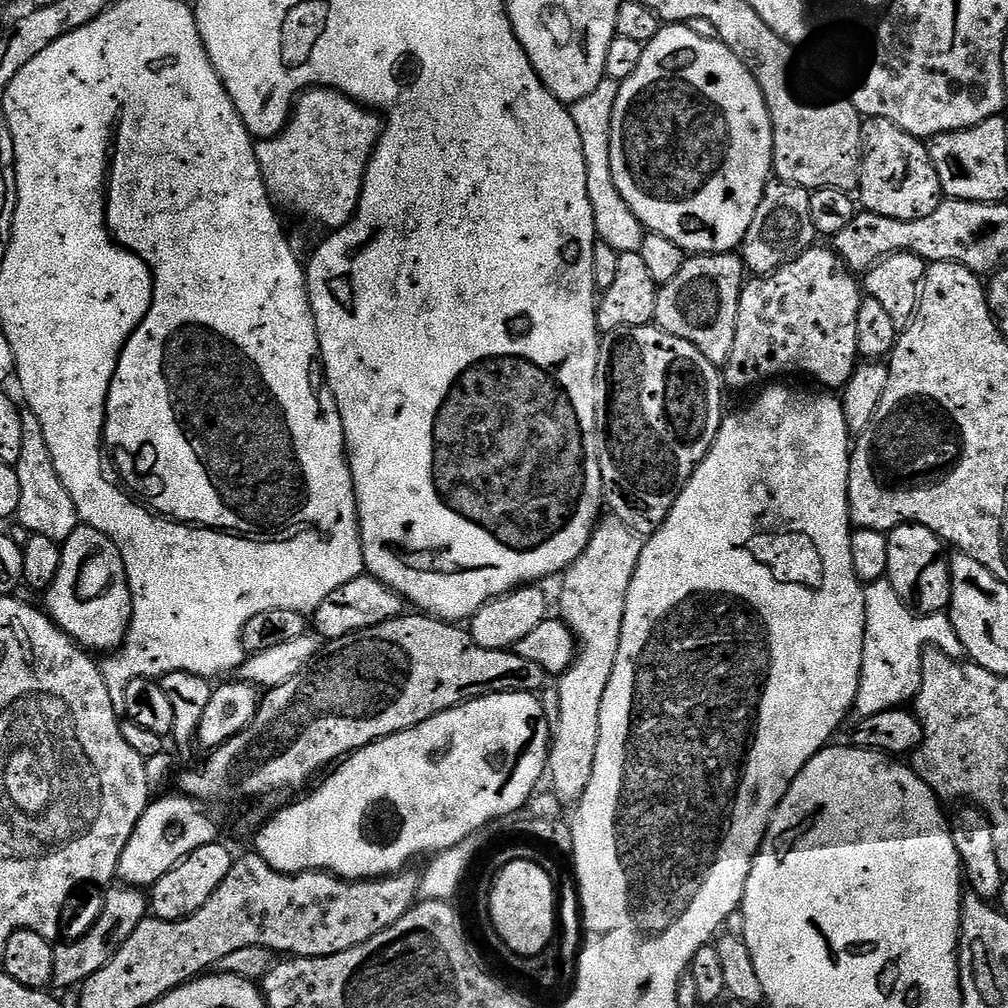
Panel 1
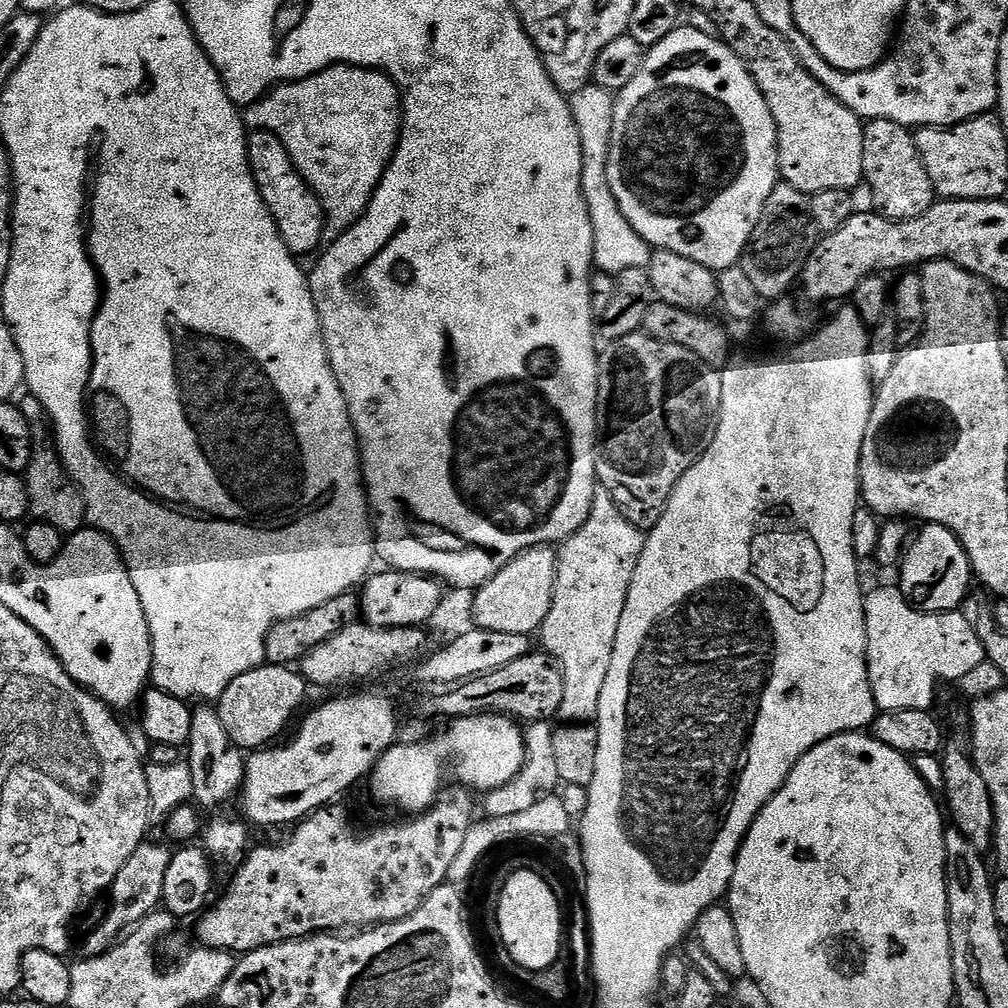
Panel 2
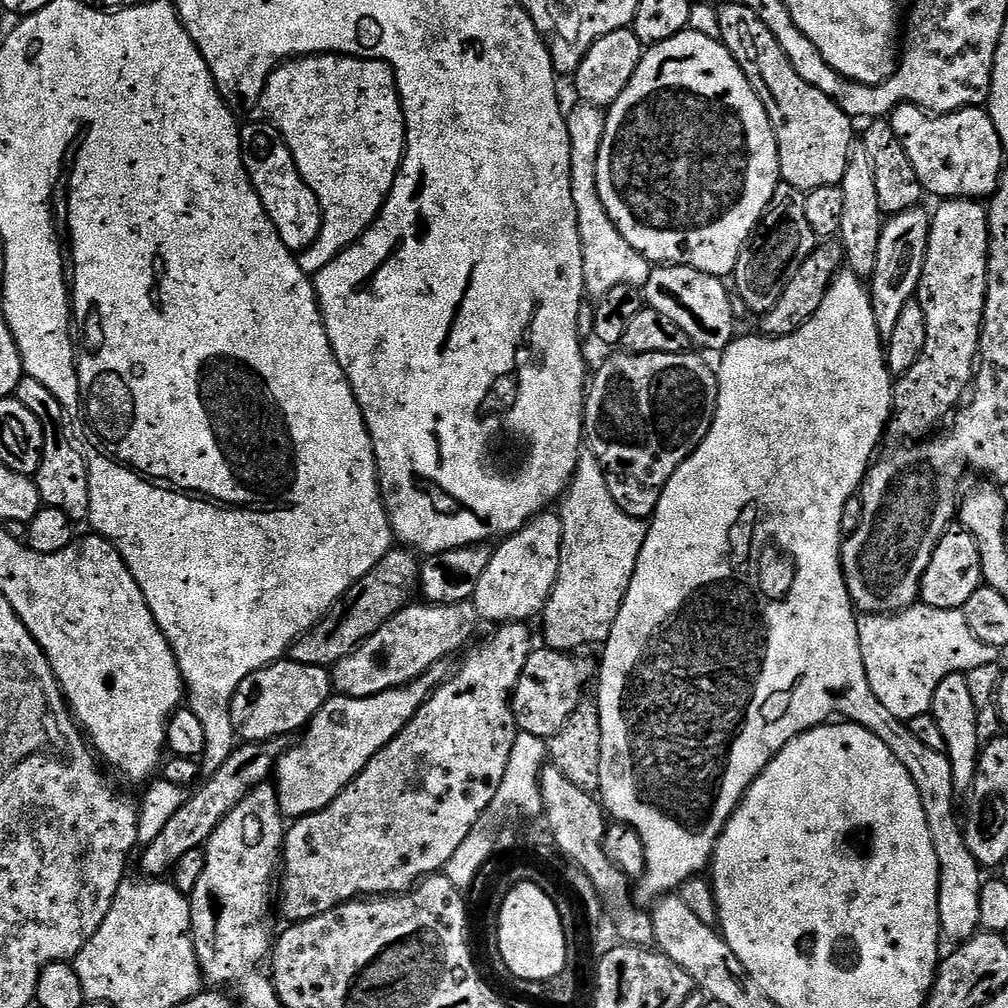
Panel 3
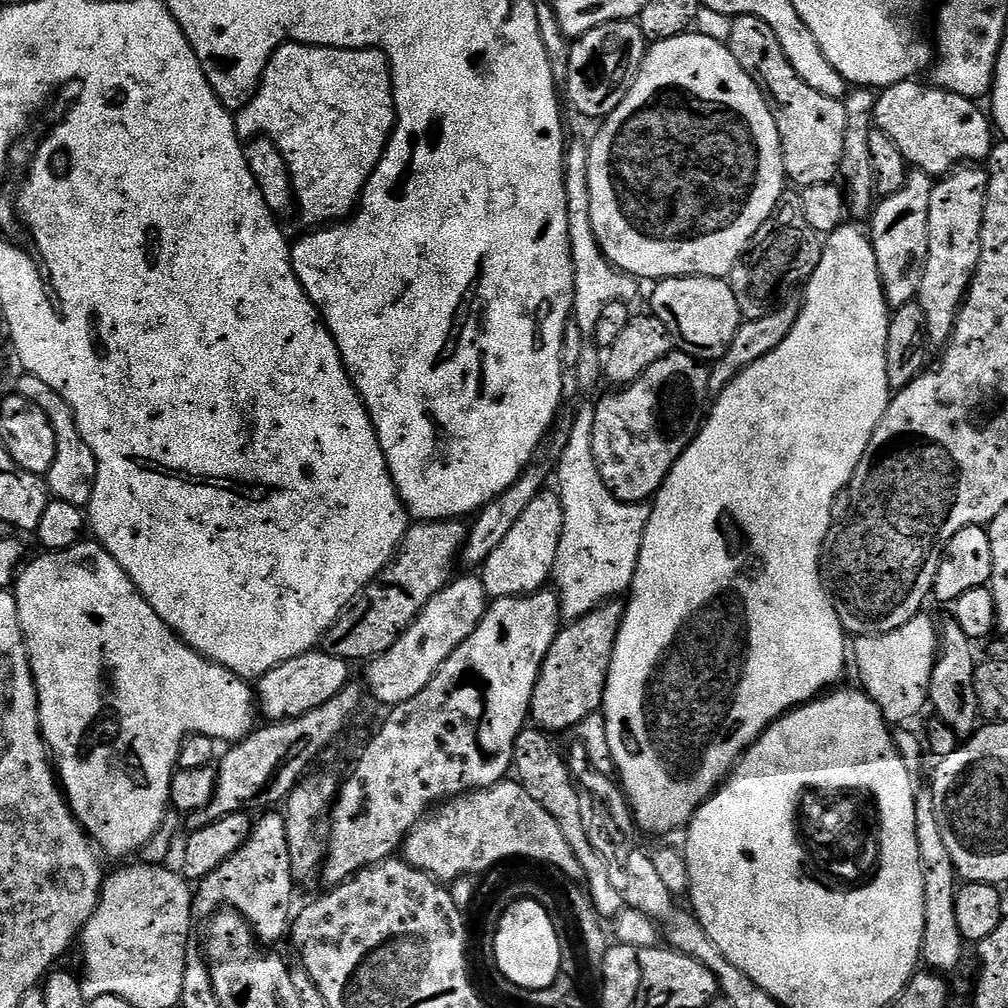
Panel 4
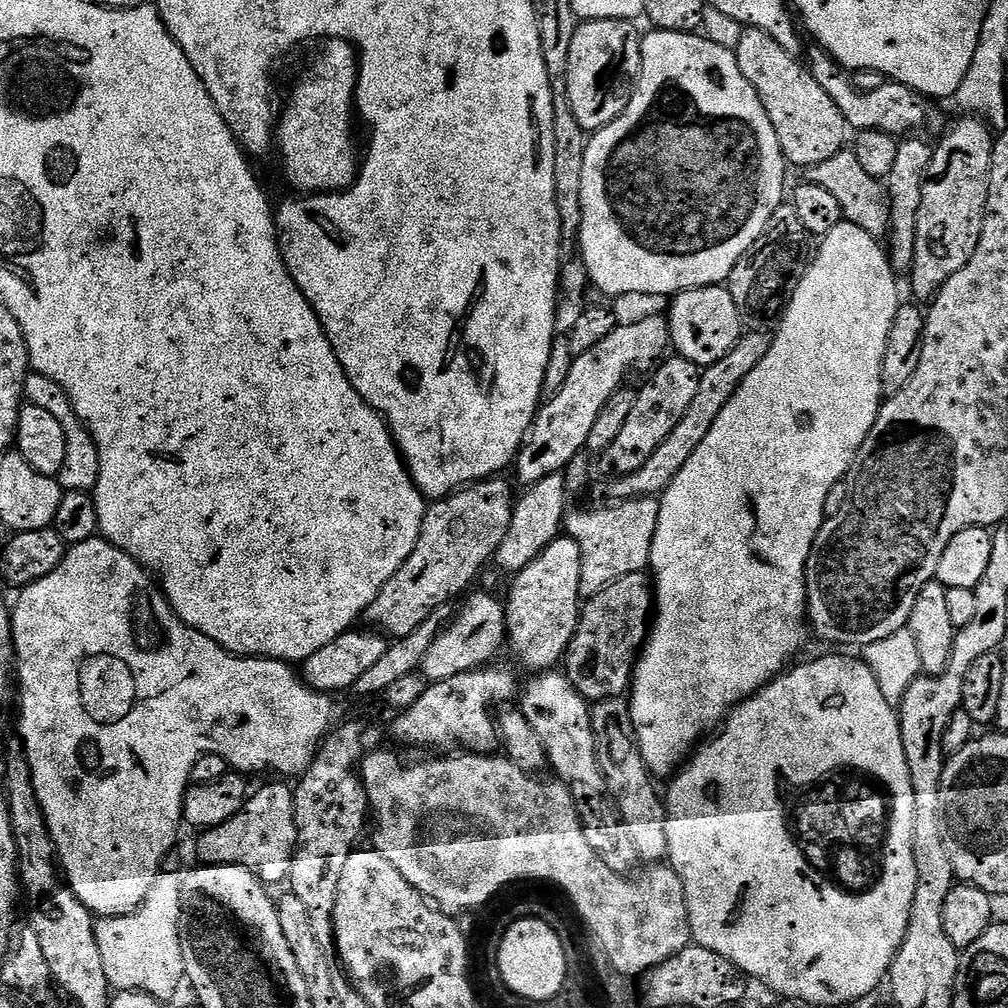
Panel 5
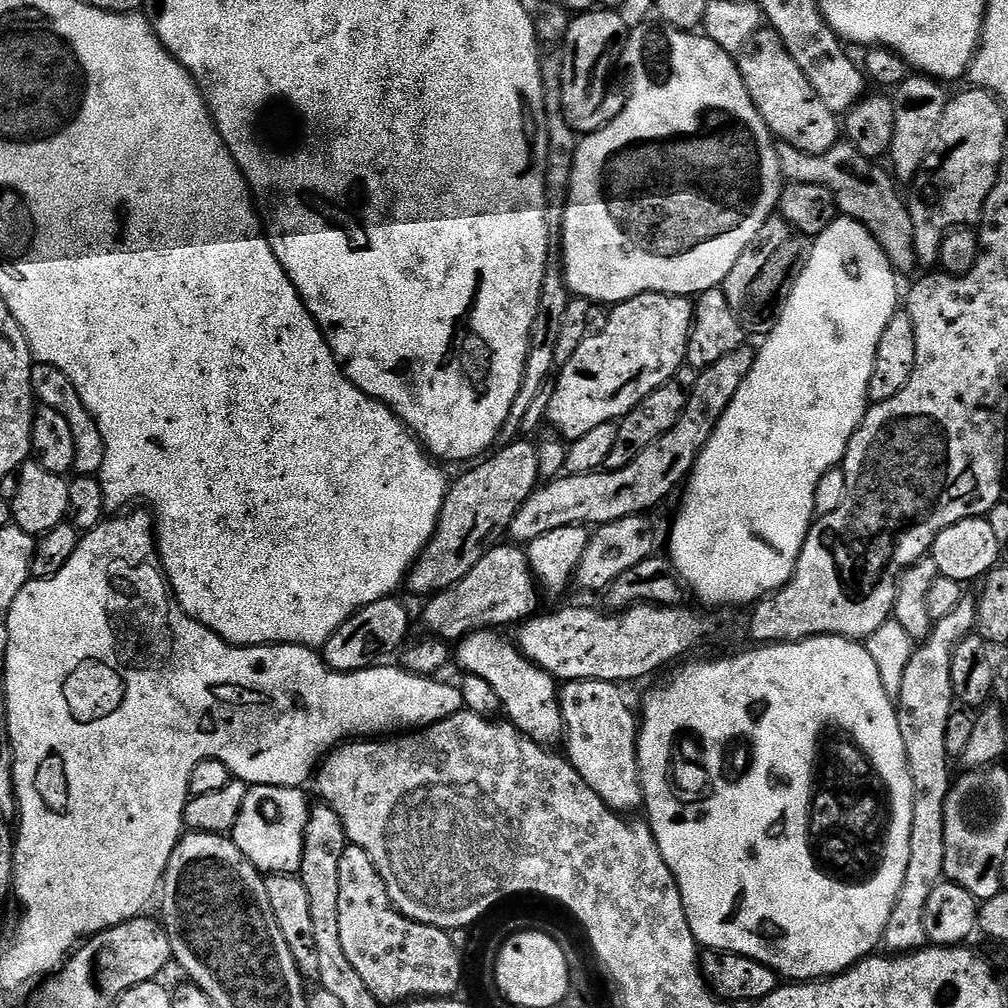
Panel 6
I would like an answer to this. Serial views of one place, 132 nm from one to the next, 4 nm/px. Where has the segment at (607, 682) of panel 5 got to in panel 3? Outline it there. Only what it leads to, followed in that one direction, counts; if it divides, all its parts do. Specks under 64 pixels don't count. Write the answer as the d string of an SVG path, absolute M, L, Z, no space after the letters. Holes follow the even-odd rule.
M547 646L537 647L529 654L511 698L512 713L520 732L543 738L558 734L563 723L582 703L580 695L583 694L588 679L591 676L593 679L594 676L594 660L584 655L588 654L575 656Z

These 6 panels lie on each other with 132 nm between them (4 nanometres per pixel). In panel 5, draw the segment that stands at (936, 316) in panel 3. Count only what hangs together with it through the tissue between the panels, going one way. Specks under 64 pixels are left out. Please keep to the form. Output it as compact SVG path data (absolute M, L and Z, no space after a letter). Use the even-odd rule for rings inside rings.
M960 118L948 134L941 138L940 145L935 145L932 154L930 175L922 190L922 206L918 210L918 230L914 242L914 262L910 279L912 292L917 301L930 302L940 288L970 262L974 250L978 250L978 242L982 238L982 226L986 214L986 202L990 190L990 170L992 169L992 141L994 133L983 120Z

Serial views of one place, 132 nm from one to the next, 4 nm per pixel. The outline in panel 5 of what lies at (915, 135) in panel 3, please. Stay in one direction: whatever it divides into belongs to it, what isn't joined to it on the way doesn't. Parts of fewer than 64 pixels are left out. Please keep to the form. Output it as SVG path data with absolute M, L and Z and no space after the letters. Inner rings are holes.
M812 46L807 49L806 67L808 73L834 98L834 106L842 110L845 125L849 129L869 132L878 130L897 138L907 137L909 134L916 134L923 124L936 124L940 120L940 112L931 99L925 98L912 88L907 88L905 84L889 82L873 92L860 92L856 89L851 79L842 74L842 69L837 64L836 59L819 46ZM812 48L812 49L811 49ZM844 75L844 76L840 76ZM936 107L936 108L935 108Z

